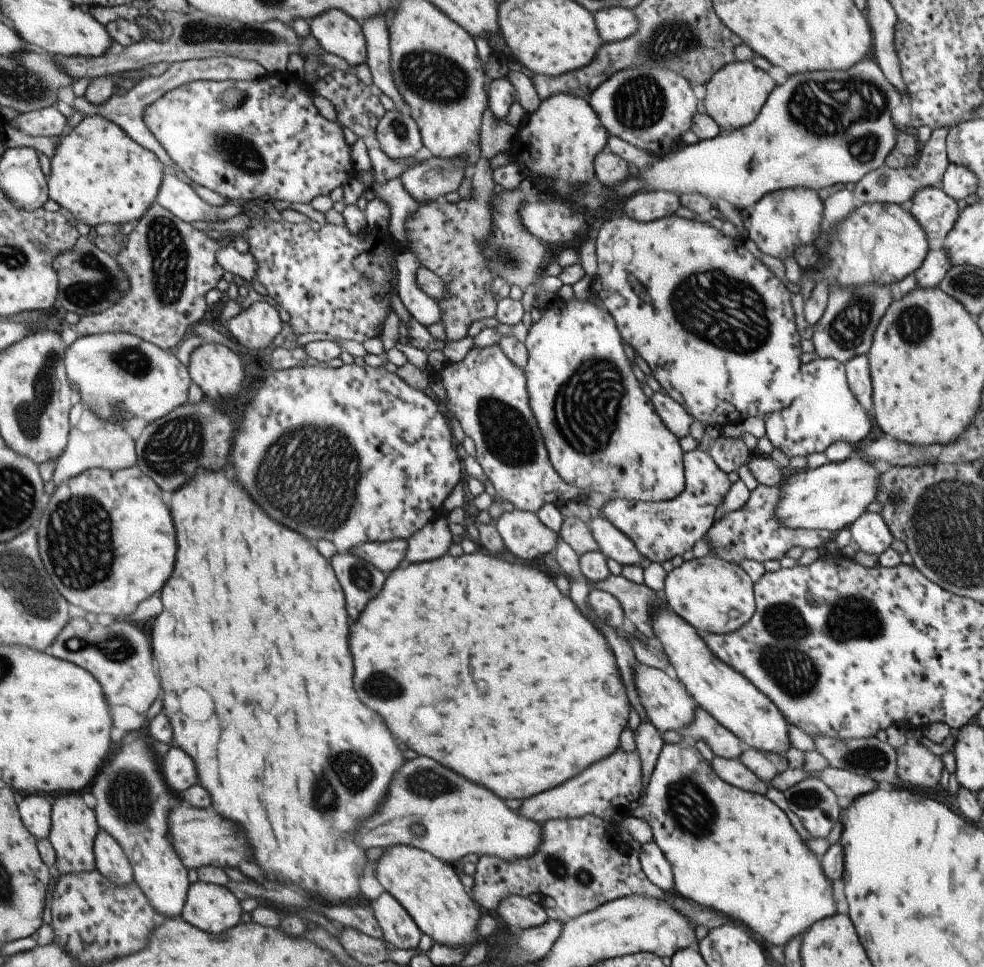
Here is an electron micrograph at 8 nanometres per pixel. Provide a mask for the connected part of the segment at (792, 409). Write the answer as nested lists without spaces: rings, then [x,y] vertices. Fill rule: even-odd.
[[[827,358],[812,359],[801,364],[797,372],[796,386],[798,393],[793,404],[763,416],[765,436],[773,449],[780,450],[789,459],[792,456],[809,456],[824,453],[833,442],[848,444],[861,442],[869,431],[871,424],[866,411],[853,398],[846,384],[844,364]]]

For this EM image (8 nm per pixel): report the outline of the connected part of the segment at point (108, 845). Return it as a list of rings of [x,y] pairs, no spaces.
[[[97,828],[92,850],[95,870],[105,880],[115,886],[127,886],[134,882],[130,862],[126,860],[117,842],[101,828]]]

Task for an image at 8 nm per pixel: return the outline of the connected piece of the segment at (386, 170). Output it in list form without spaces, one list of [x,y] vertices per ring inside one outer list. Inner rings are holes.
[[[379,146],[366,148],[366,151],[377,184],[383,184],[383,182],[398,178],[412,164],[426,157],[426,153],[421,152],[417,156],[413,156],[413,158],[401,158],[401,160],[393,158],[391,160]]]

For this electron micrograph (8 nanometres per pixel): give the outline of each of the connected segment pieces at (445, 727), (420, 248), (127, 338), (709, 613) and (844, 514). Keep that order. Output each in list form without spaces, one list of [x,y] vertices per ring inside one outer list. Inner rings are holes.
[[[480,547],[473,554],[463,554],[458,558],[444,555],[436,560],[407,564],[405,568],[396,567],[386,576],[377,596],[371,598],[365,610],[349,624],[349,650],[353,656],[353,690],[359,702],[381,716],[397,742],[403,742],[415,754],[423,754],[457,772],[469,782],[491,790],[499,798],[503,798],[503,790],[505,798],[523,800],[555,788],[567,778],[589,768],[593,762],[615,752],[619,747],[619,735],[628,724],[629,702],[615,656],[597,628],[593,628],[593,624],[581,614],[569,596],[560,593],[550,573],[525,564],[505,562]],[[455,568],[459,568],[457,586]]]
[[[485,108],[481,122],[479,148],[481,156],[470,168],[468,176],[471,180],[469,198],[461,198],[455,204],[442,199],[418,204],[417,210],[405,220],[405,238],[409,240],[409,248],[404,249],[415,255],[419,265],[433,274],[437,274],[445,284],[445,298],[441,298],[437,306],[441,309],[440,322],[443,324],[445,341],[459,341],[466,337],[470,324],[477,320],[489,320],[495,315],[497,299],[493,298],[489,284],[494,278],[487,268],[487,258],[481,252],[481,244],[491,234],[491,194],[493,182],[489,160],[502,151],[508,150],[517,133],[516,128],[504,120],[495,120]]]
[[[121,332],[77,337],[73,344],[65,348],[63,370],[69,388],[72,390],[76,387],[80,402],[104,423],[113,420],[113,416],[119,416],[122,421],[142,418],[147,423],[162,418],[186,402],[190,383],[187,368],[171,352],[165,352],[137,336]]]
[[[714,555],[693,558],[667,572],[661,596],[668,609],[699,634],[728,634],[750,620],[754,612],[749,576],[737,563],[726,562]]]
[[[856,452],[843,462],[828,462],[818,468],[804,468],[781,484],[779,500],[773,508],[773,516],[785,528],[827,530],[832,534],[848,528],[864,513],[868,504],[875,501],[879,488],[879,473],[867,460],[861,460]]]

